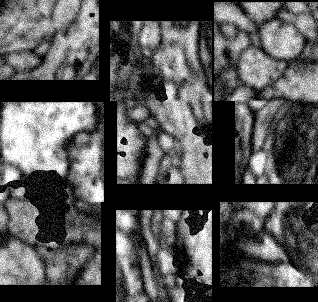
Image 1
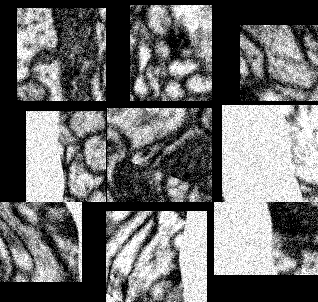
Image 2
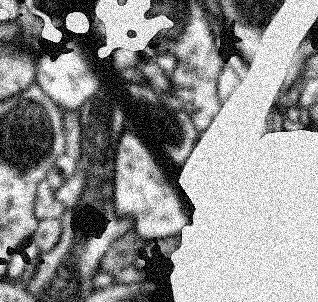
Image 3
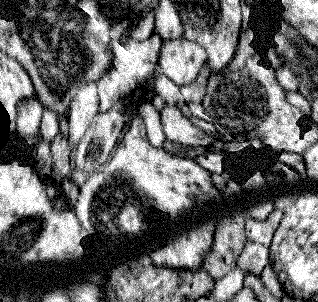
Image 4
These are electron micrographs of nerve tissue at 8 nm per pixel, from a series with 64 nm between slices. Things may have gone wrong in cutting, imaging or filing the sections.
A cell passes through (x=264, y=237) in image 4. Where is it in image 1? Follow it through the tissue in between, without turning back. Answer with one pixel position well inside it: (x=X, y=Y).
(x=150, y=33)

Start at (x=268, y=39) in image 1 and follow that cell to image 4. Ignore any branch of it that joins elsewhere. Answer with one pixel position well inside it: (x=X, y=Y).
(x=179, y=61)

